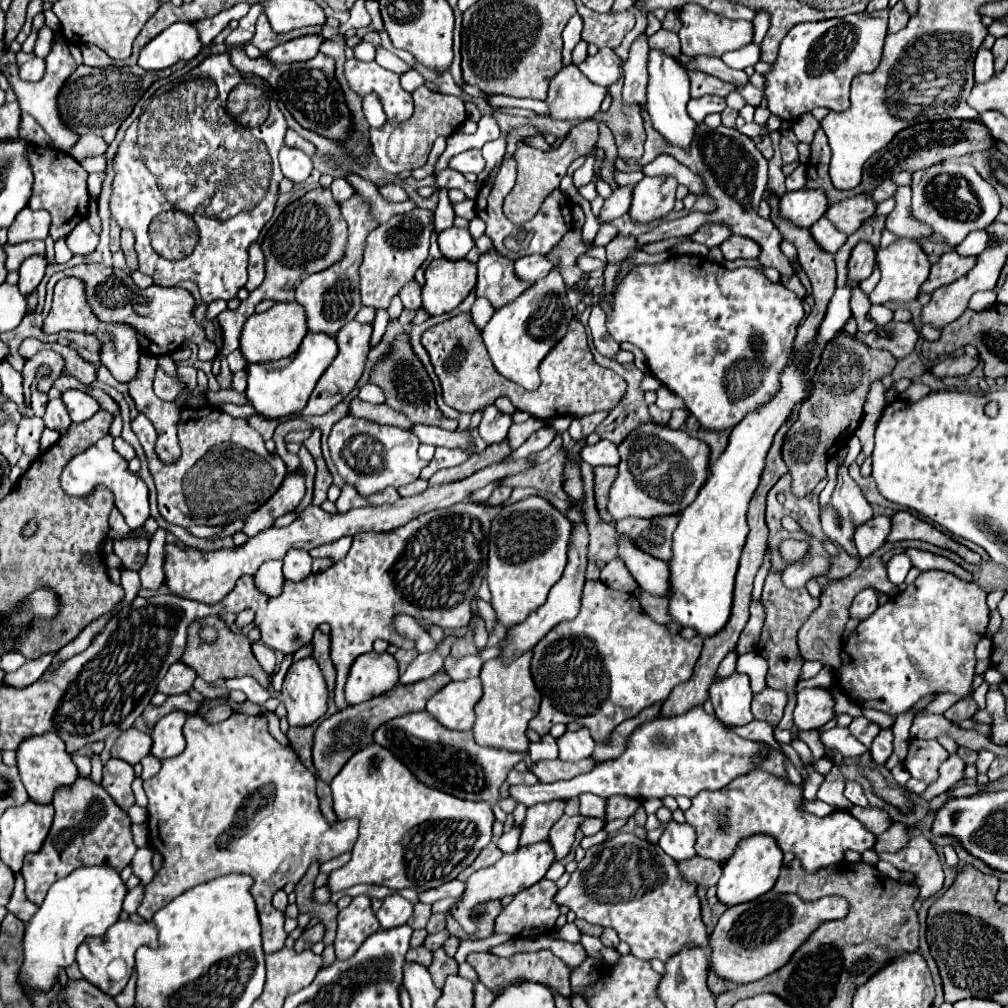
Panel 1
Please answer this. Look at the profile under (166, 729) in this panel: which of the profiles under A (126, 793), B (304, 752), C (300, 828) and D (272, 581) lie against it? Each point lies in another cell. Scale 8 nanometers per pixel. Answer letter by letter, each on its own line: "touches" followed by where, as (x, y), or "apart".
A: apart
B: apart
C: touches (185, 741)
D: apart

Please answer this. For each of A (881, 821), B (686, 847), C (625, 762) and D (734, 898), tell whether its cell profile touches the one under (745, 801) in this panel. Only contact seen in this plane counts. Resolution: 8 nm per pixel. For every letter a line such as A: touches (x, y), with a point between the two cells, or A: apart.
A: touches (863, 823)
B: touches (695, 836)
C: touches (724, 785)
D: touches (756, 834)

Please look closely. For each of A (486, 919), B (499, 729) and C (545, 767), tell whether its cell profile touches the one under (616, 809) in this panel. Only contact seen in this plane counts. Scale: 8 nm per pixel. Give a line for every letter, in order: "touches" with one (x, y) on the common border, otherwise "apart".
A: apart
B: apart
C: apart

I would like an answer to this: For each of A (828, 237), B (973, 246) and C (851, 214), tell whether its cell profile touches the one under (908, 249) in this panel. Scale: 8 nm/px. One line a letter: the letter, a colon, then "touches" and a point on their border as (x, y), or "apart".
A: apart
B: apart
C: apart

